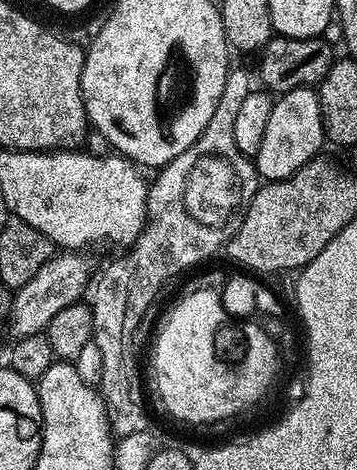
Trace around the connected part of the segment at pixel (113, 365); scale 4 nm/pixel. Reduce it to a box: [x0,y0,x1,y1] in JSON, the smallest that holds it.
[89,67,261,438]

